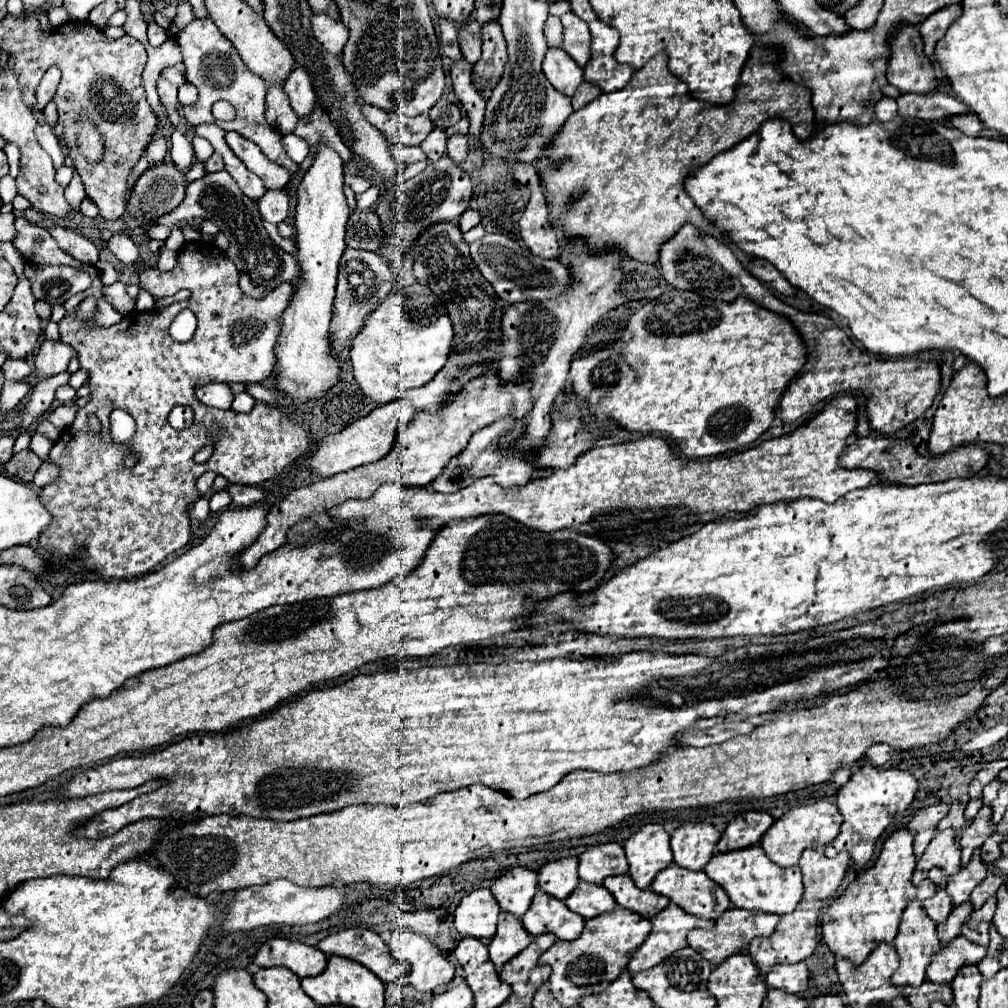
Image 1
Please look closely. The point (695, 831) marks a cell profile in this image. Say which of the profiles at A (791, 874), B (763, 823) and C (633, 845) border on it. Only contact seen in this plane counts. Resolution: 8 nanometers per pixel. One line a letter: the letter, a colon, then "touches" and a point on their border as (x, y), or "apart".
A: touches (709, 859)
B: touches (718, 841)
C: touches (670, 848)

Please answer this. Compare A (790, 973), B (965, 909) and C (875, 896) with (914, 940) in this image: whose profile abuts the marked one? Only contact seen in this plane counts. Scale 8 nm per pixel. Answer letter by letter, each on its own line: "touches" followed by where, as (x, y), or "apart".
A: apart
B: touches (937, 936)
C: touches (899, 922)

